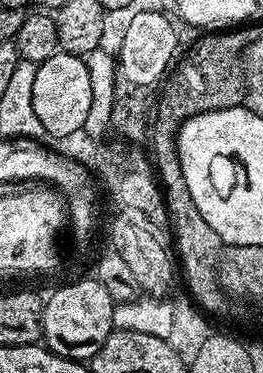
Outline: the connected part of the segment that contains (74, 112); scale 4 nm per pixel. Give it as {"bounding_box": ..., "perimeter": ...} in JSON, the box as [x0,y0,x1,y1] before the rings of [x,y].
{"bounding_box":[32,50,92,137],"perimeter":[[[58,50],[54,56],[39,63],[33,83],[32,105],[47,137],[75,133],[85,128],[88,109],[92,107],[92,78],[85,59]]]}

